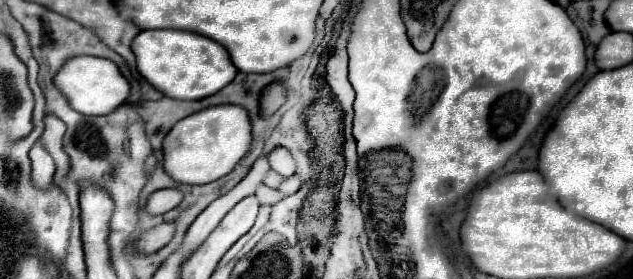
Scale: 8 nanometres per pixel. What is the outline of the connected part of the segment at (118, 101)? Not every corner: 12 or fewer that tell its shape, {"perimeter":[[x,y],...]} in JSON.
{"perimeter":[[73,57],[55,85],[83,115],[127,103],[129,81],[109,59]]}

